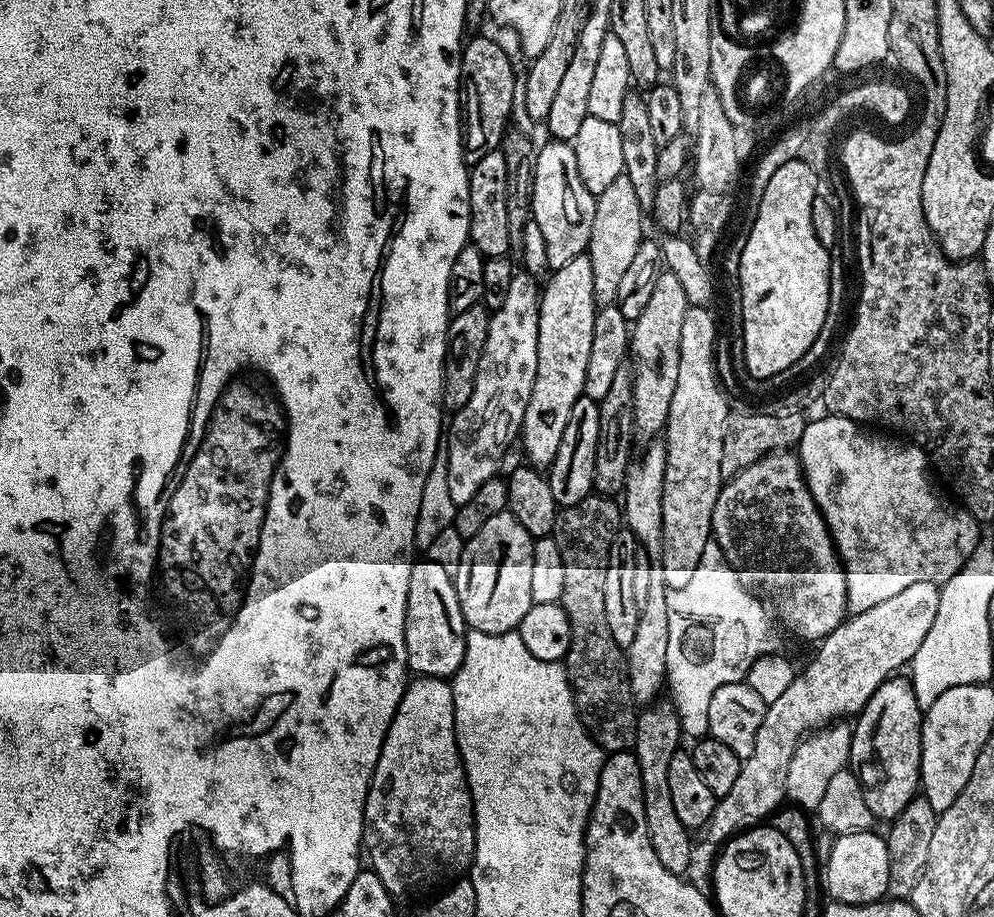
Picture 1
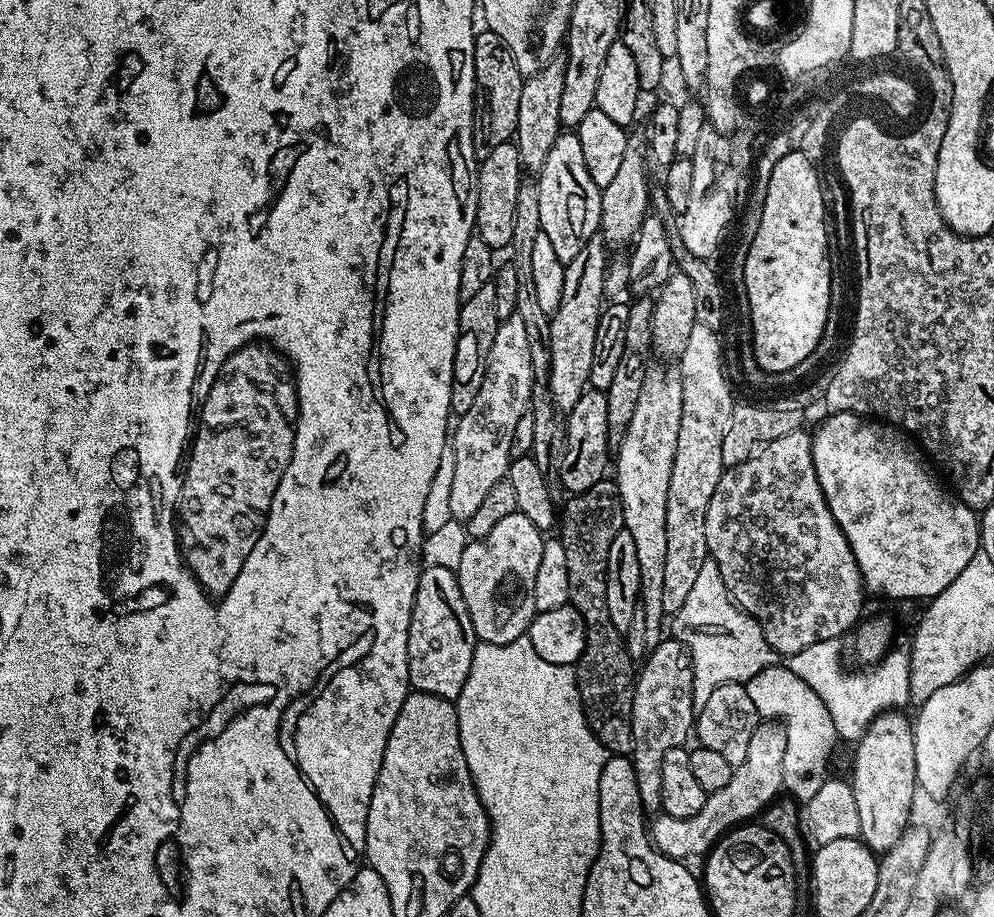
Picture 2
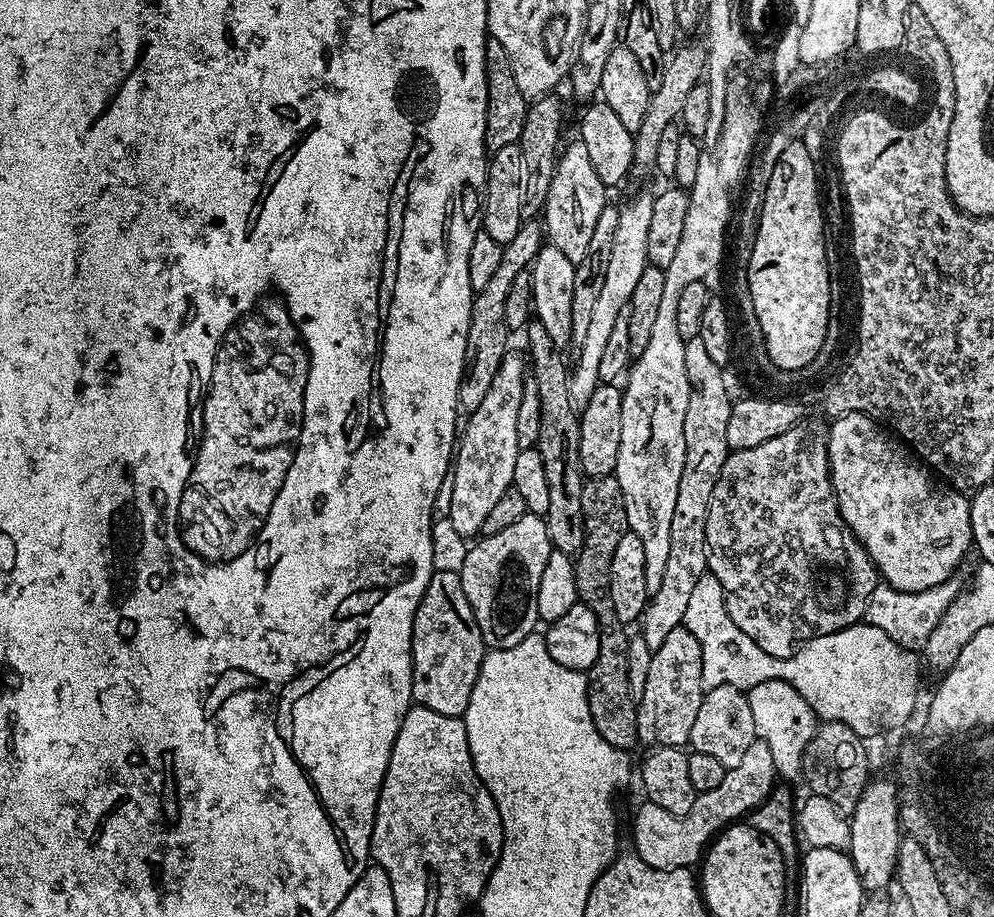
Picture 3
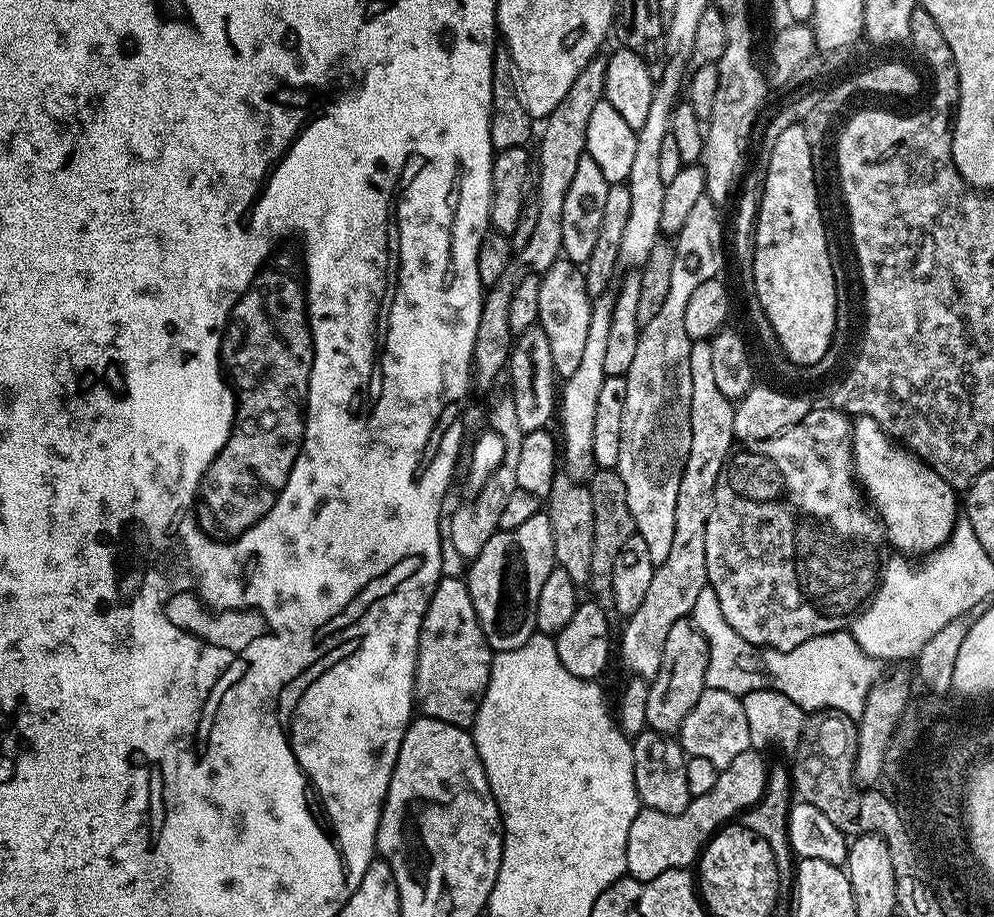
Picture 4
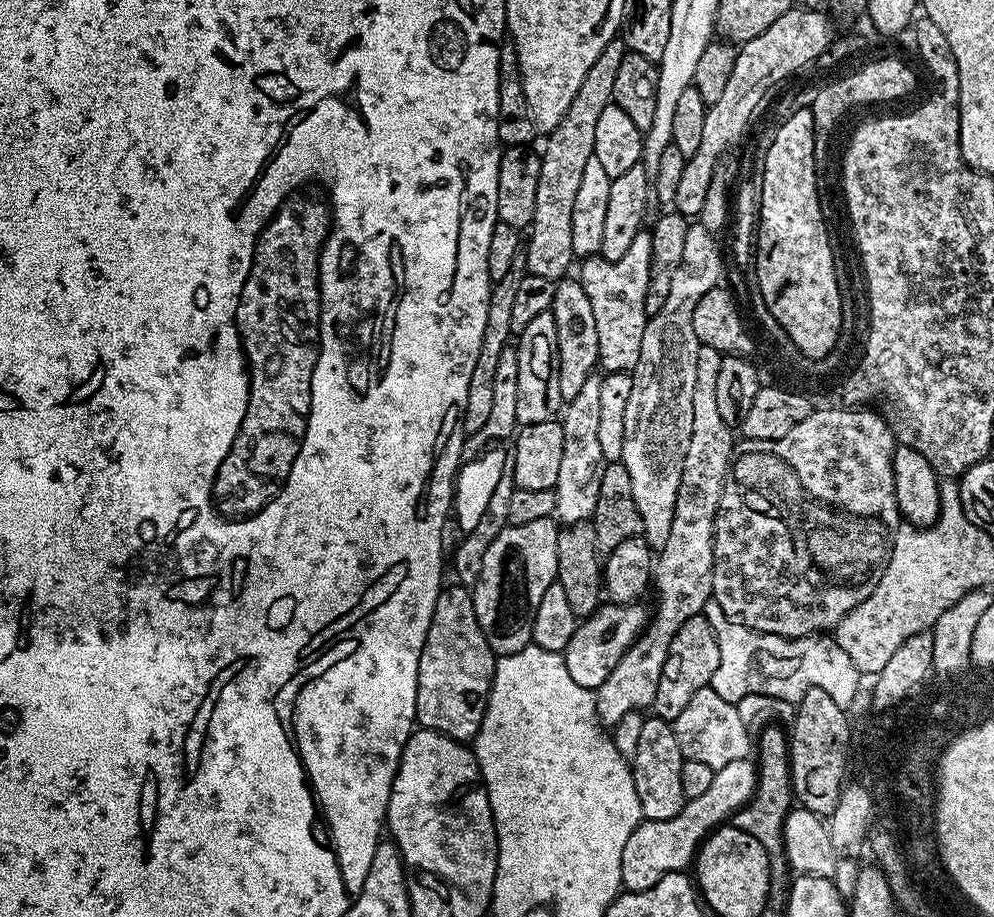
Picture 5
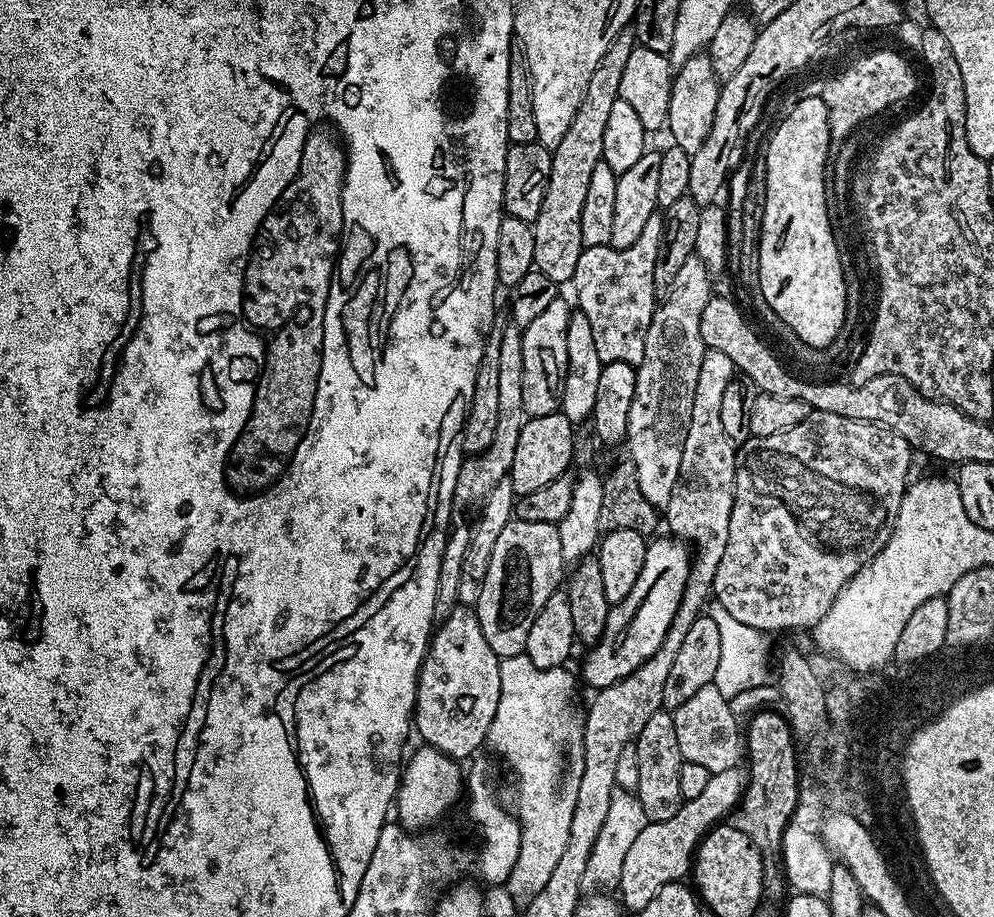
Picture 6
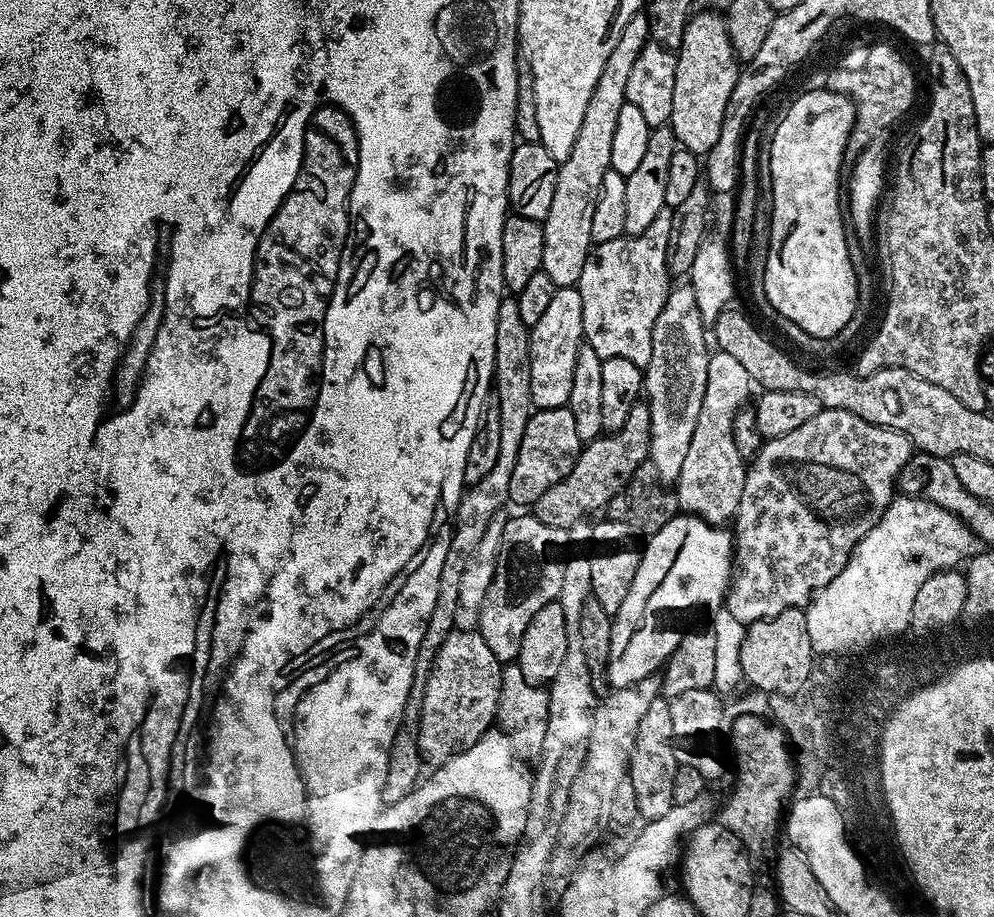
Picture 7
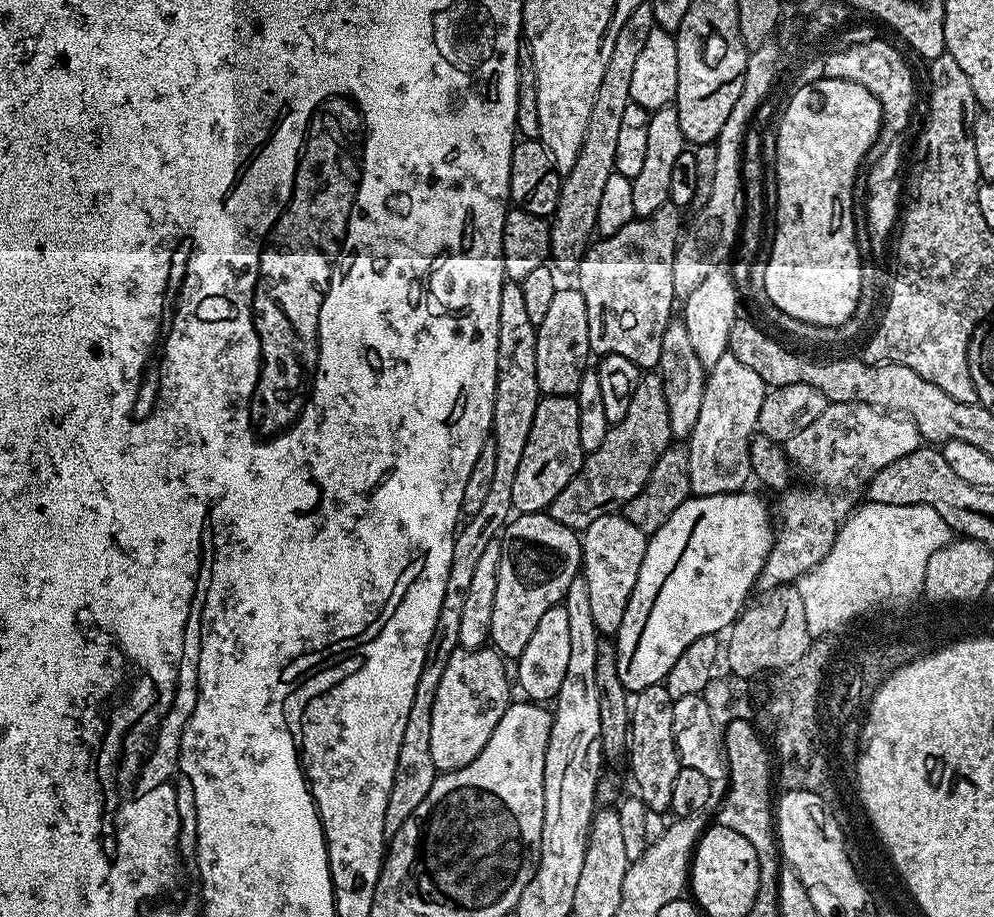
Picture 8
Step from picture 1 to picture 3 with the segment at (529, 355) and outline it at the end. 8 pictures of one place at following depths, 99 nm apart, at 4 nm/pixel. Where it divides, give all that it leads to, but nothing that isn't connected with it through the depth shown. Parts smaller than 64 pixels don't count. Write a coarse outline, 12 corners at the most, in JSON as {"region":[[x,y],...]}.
{"region":[[509,350],[463,425],[447,517],[475,537],[518,462],[526,360]]}

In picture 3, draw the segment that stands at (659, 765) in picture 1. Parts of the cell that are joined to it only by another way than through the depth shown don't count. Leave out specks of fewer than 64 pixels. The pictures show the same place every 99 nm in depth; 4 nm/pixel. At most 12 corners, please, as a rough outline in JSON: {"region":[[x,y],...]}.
{"region":[[682,626],[653,651],[637,741],[687,745],[705,691]]}

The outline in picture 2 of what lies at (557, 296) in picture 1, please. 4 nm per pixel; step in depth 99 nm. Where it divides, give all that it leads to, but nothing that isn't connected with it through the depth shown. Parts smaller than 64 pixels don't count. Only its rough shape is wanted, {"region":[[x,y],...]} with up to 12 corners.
{"region":[[610,252],[564,266],[551,316],[549,394],[567,414],[589,387]]}

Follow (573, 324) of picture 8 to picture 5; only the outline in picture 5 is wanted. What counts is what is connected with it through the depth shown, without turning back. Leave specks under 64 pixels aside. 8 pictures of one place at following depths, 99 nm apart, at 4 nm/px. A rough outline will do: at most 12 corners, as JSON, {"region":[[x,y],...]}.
{"region":[[538,314],[519,332],[517,425],[557,419],[558,330]]}

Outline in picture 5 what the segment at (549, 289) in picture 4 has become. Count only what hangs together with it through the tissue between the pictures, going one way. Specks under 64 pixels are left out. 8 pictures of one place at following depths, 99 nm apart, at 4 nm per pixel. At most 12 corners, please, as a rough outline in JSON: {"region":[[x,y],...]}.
{"region":[[579,279],[557,283],[558,390],[577,396],[599,365],[598,330]]}

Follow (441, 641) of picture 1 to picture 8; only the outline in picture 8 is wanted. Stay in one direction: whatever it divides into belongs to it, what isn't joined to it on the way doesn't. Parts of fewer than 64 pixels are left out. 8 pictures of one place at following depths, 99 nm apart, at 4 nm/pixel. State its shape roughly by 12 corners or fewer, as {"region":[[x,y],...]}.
{"region":[[491,646],[450,654],[434,714],[437,773],[478,758],[510,703]]}

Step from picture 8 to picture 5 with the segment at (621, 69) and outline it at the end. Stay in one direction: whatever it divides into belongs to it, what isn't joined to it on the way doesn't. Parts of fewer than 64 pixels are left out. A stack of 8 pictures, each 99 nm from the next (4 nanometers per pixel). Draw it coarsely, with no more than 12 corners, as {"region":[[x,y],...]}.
{"region":[[623,39],[606,42],[540,152],[526,268],[574,263],[570,213],[612,103]]}

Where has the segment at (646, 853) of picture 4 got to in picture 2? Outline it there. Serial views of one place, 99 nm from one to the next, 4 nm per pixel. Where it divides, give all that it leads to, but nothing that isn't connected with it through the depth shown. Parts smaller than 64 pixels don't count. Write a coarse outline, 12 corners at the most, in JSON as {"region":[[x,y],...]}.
{"region":[[757,724],[746,762],[694,818],[651,821],[657,852],[703,857],[781,795],[786,730]]}

